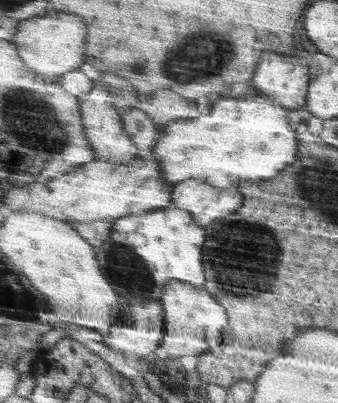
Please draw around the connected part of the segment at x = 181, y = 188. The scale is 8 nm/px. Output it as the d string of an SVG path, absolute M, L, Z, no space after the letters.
M199 179L177 183L173 193L173 206L191 211L208 228L216 220L237 213L245 204L245 196L238 186L224 189Z

